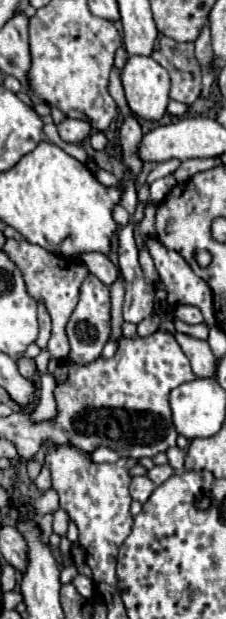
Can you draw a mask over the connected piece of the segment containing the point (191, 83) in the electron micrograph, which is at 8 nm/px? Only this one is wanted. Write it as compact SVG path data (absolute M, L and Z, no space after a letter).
M162 36L158 40L158 48L152 52L152 58L170 74L170 98L188 106L194 104L202 92L202 74L200 64L194 56L194 44L176 42Z

